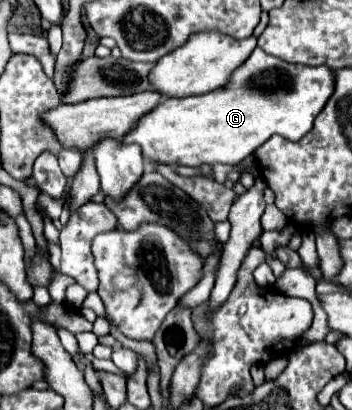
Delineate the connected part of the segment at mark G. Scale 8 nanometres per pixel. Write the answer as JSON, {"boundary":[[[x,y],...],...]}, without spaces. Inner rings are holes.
{"boundary":[[[256,46],[250,58],[232,72],[228,84],[206,94],[166,98],[138,120],[122,144],[138,144],[144,160],[154,164],[236,166],[274,134],[292,142],[300,140],[332,92],[334,74],[330,68],[290,64]]]}

